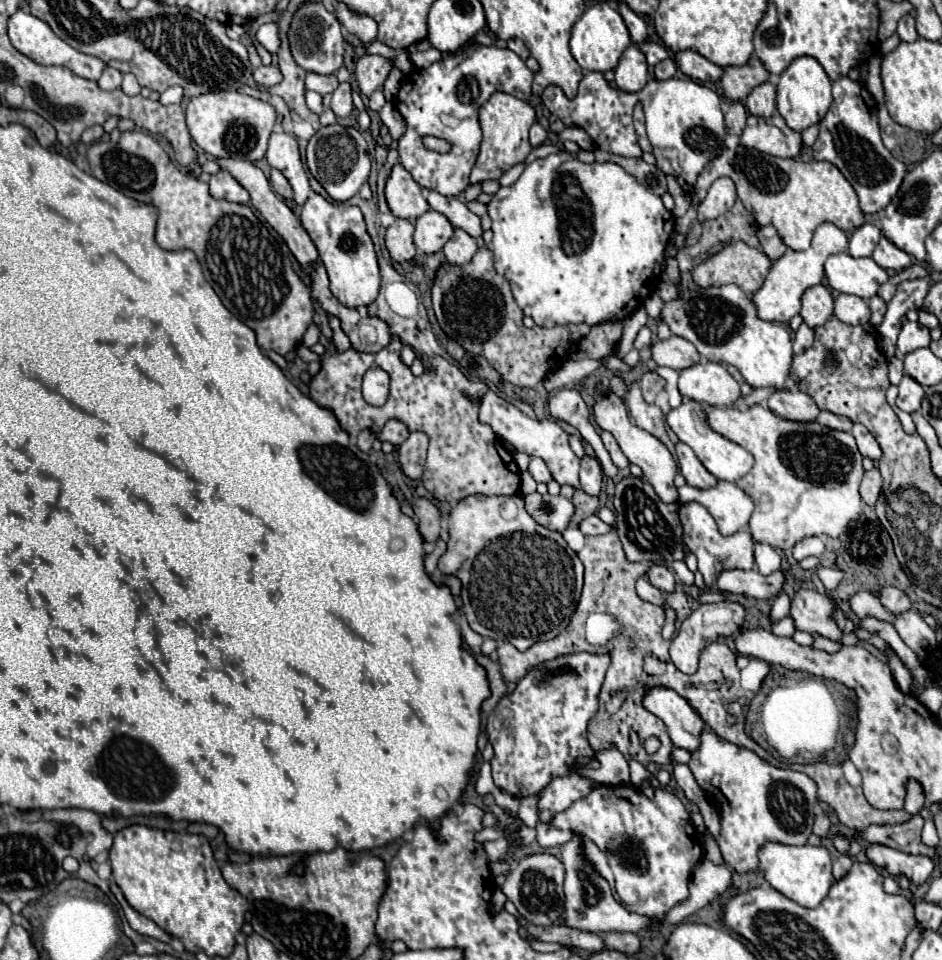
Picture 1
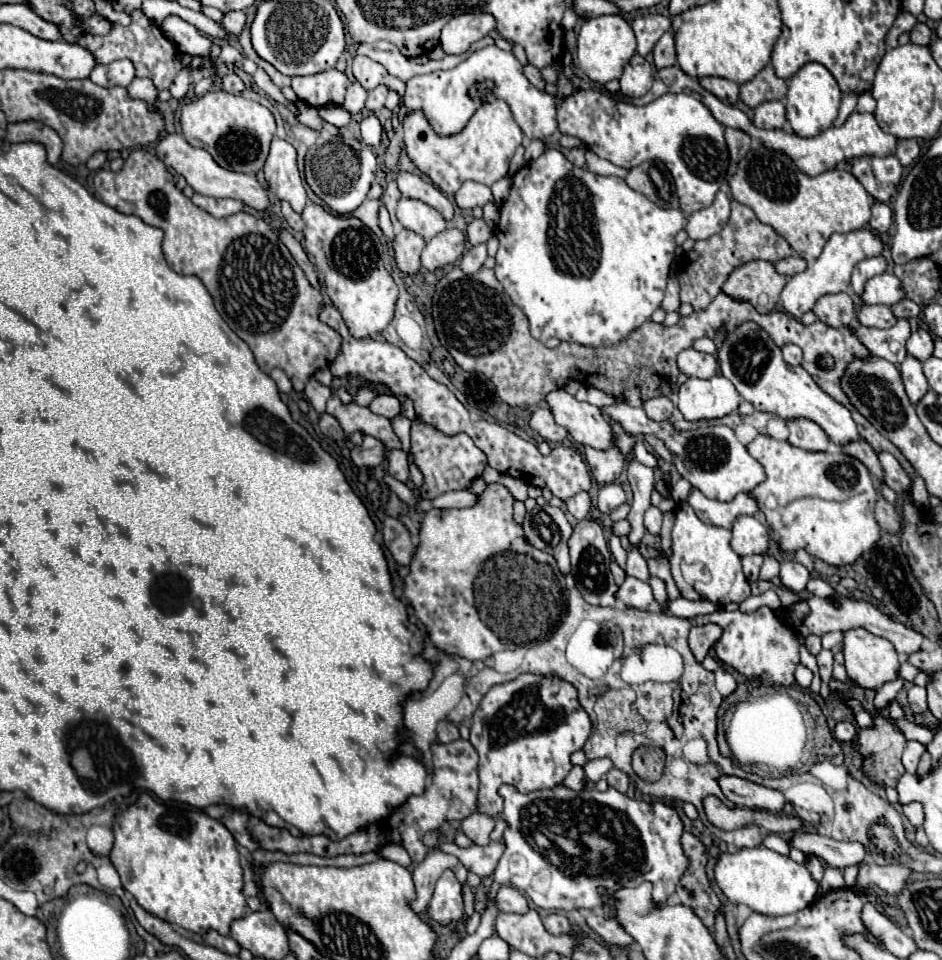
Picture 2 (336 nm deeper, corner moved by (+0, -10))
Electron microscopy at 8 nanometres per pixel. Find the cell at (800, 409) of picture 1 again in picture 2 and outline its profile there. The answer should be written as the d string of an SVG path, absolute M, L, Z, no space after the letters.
M788 419L786 421L790 437L788 441L794 447L806 449L806 451L826 451L830 445L828 435L824 433L824 429L820 425L816 425L810 419Z

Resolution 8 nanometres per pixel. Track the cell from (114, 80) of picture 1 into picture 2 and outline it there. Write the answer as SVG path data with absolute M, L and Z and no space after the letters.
M128 59L112 61L108 65L96 65L90 75L90 79L100 87L116 87L116 85L128 87L134 77L136 77L134 65Z

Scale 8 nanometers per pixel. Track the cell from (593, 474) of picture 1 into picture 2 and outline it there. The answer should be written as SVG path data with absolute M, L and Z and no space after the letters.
M580 491L580 493L576 493L574 497L570 497L570 499L566 501L566 505L568 505L570 515L580 521L580 519L586 519L586 515L590 513L590 509L592 509L592 499L590 499L590 495L588 495L586 491Z

